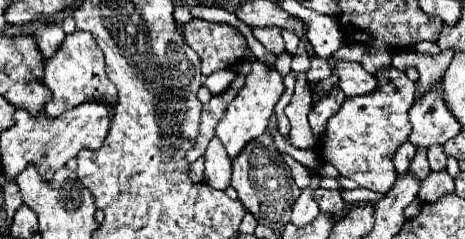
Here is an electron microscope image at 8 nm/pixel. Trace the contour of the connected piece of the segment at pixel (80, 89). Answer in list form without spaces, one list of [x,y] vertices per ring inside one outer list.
[[[75,30],[73,34],[67,34],[65,40],[61,42],[61,46],[57,48],[57,54],[53,54],[51,58],[45,60],[41,84],[53,92],[53,98],[45,104],[45,110],[43,110],[51,118],[57,114],[63,114],[65,110],[69,110],[81,102],[87,102],[89,98],[103,96],[103,98],[109,98],[109,102],[113,102],[113,104],[117,102],[117,96],[115,96],[117,90],[105,76],[103,52],[95,44],[93,36],[83,30]]]

